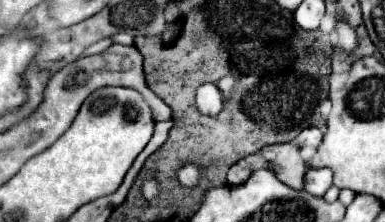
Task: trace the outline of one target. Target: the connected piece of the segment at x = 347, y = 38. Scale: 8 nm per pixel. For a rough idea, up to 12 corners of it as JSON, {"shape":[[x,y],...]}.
{"shape":[[337,23],[335,41],[351,51],[357,45],[353,27]]}

